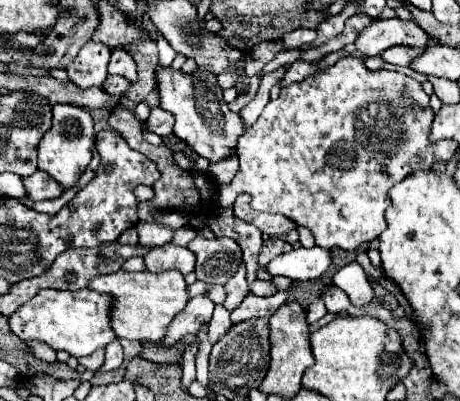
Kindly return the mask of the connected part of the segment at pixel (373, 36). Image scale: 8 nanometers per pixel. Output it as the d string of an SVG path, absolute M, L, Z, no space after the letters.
M393 17L371 21L355 41L357 51L369 57L381 55L385 49L395 45L427 45L427 33L413 21Z

